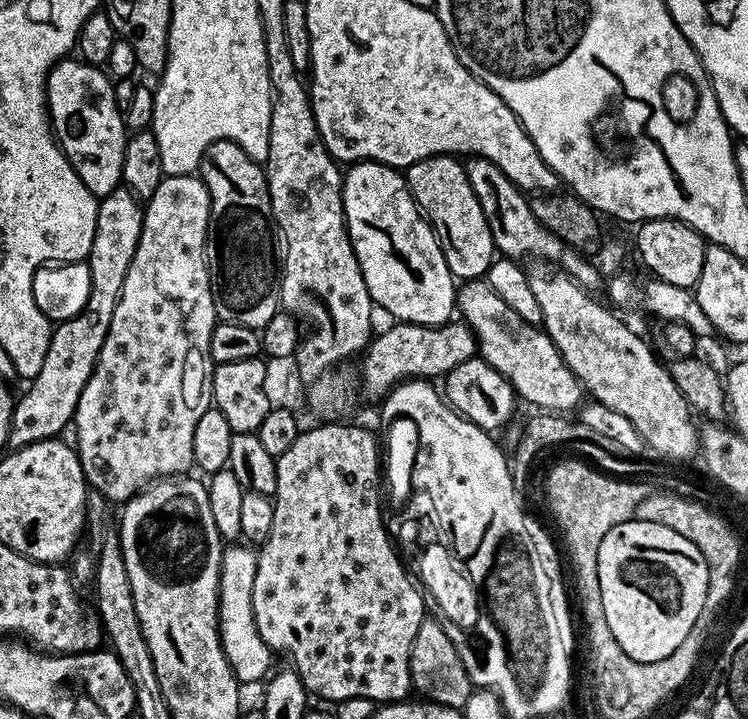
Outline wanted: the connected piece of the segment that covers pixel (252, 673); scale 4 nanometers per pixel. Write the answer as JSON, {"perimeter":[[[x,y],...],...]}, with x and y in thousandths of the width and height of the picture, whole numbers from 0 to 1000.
{"perimeter":[[[321,759],[301,761],[294,789],[294,892],[317,947],[330,954],[341,946],[352,947],[360,939],[366,908],[356,898],[356,893],[350,893],[350,882],[345,882],[345,871],[340,865],[344,769],[332,759],[316,761]]]}

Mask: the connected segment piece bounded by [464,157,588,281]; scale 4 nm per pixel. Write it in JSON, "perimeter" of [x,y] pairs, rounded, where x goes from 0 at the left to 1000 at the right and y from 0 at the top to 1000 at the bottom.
{"perimeter":[[[627,218],[622,224],[622,239],[624,250],[650,298],[651,313],[655,314],[656,331],[662,338],[664,349],[678,360],[699,362],[709,355],[710,360],[743,367],[765,385],[767,391],[781,384],[775,378],[775,367],[782,367],[785,357],[766,345],[758,344],[733,317],[725,316],[711,295],[711,287],[705,271],[690,256],[682,253],[668,232],[652,221],[642,218]]]}

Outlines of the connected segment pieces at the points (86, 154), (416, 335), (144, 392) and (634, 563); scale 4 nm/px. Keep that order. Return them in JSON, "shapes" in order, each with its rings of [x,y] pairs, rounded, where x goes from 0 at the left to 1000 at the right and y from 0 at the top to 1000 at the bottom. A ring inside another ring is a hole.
{"shapes":[[[[87,81],[70,93],[61,118],[63,160],[72,188],[110,253],[131,275],[147,271],[163,256],[167,163],[148,114],[146,102],[130,90],[114,89],[106,81]]],[[[529,448],[520,462],[501,469],[480,497],[481,534],[497,556],[517,552],[531,534],[557,526],[592,526],[607,509],[632,499],[639,490],[639,469],[627,452],[600,448],[592,453]]],[[[266,243],[221,245],[217,253],[211,253],[211,264],[205,273],[197,274],[191,285],[193,313],[189,317],[189,330],[184,331],[183,346],[179,348],[178,363],[168,376],[167,391],[163,392],[160,412],[156,424],[152,426],[151,442],[147,445],[146,462],[131,492],[128,509],[115,531],[114,541],[104,554],[99,580],[102,592],[100,622],[104,624],[107,645],[112,651],[114,663],[124,680],[128,679],[144,695],[160,695],[170,698],[198,677],[199,673],[218,668],[226,662],[239,662],[250,658],[258,650],[259,637],[259,598],[265,598],[265,581],[275,576],[283,561],[283,515],[285,503],[281,492],[281,470],[286,465],[291,449],[286,431],[286,414],[283,413],[283,394],[278,380],[278,299],[281,298],[281,270],[275,264],[273,252]]],[[[846,720],[821,732],[821,737],[816,737],[816,743],[810,743],[810,748],[805,748],[805,759],[799,759],[797,797],[799,798],[799,815],[805,821],[805,844],[809,848],[810,866],[816,871],[816,878],[826,893],[829,907],[842,910],[842,915],[860,924],[880,921],[885,915],[901,910],[901,904],[906,904],[906,898],[912,898],[912,893],[917,893],[917,882],[922,882],[922,876],[928,876],[928,865],[933,865],[939,848],[944,846],[947,789],[939,765],[933,765],[933,759],[928,759],[928,754],[922,754],[922,748],[912,748],[912,743],[901,743],[901,737],[896,737],[896,732],[880,732],[880,726]]]]}

